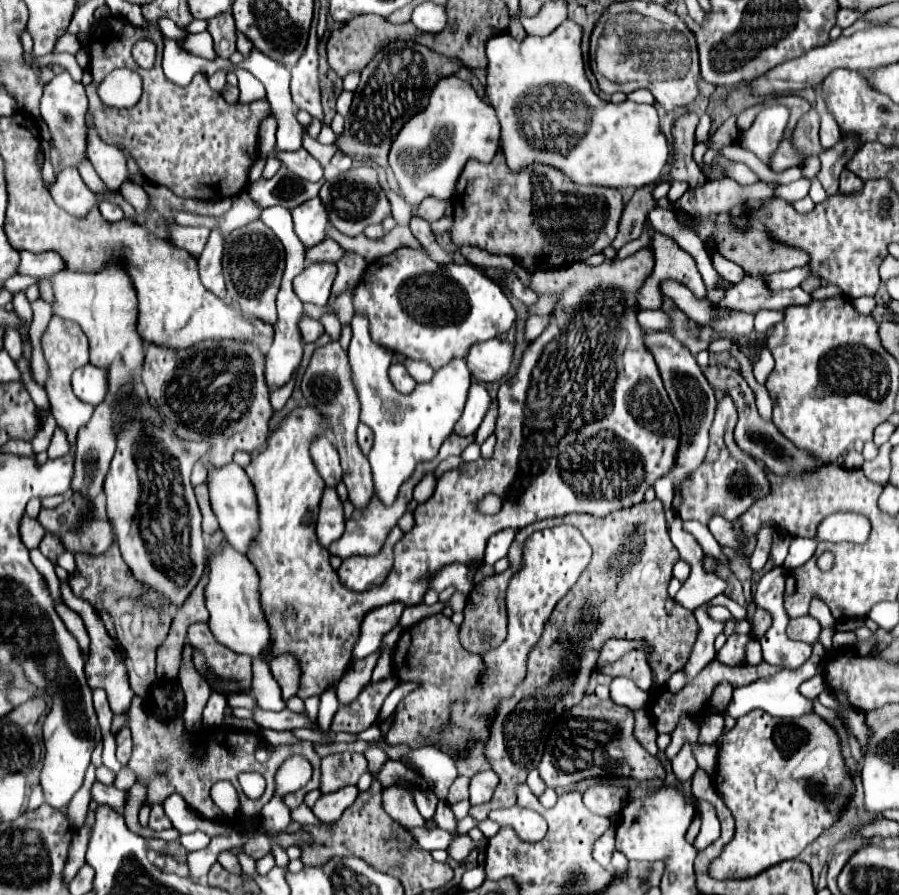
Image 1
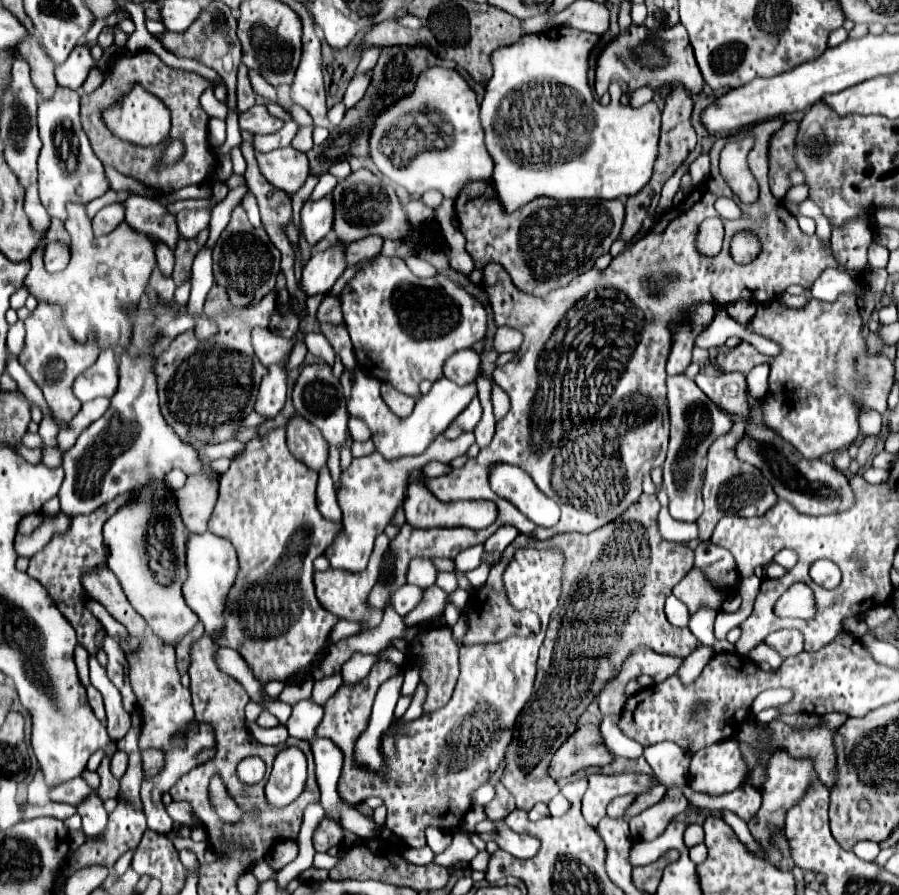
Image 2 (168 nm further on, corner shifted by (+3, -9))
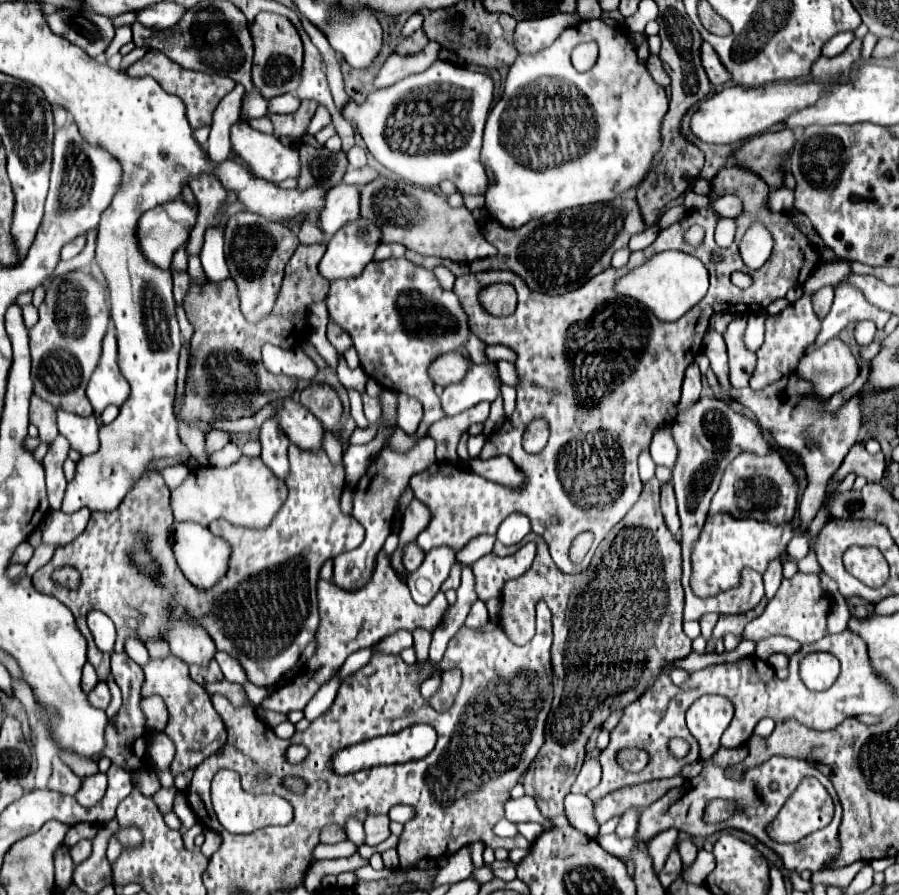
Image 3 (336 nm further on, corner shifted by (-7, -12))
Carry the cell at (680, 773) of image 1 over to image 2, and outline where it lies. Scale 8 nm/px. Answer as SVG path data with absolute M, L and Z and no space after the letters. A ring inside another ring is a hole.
M668 788L666 796L652 808L642 810L638 816L630 818L632 836L638 840L652 840L664 832L664 828L688 806L688 800L682 794L682 788Z

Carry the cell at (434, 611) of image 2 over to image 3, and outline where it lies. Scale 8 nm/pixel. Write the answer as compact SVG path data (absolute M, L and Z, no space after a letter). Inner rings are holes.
M380 551L374 577L370 579L368 585L364 585L358 591L344 591L336 587L332 581L318 581L318 607L320 607L320 627L314 637L316 651L306 663L306 671L296 673L296 677L290 683L278 687L272 695L268 695L268 699L264 699L262 703L264 709L278 713L304 709L312 695L332 677L332 673L338 667L342 667L348 655L352 655L358 649L380 643L384 637L398 629L414 631L416 627L424 627L428 631L434 631L442 619L442 613L448 609L448 601L440 591L426 607L416 605L408 595L406 583L402 583L398 573L392 569L386 553Z

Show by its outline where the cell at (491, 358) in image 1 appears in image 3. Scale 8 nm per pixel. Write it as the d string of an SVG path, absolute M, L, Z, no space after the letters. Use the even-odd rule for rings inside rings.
M448 353L448 355L440 355L432 361L432 367L428 367L430 371L430 379L436 383L436 385L452 385L452 383L458 383L466 371L470 367L470 361L468 357L460 355L460 353Z

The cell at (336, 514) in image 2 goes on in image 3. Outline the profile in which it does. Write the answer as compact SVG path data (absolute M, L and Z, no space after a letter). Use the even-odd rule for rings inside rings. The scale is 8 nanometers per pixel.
M324 431L322 449L328 453L328 457L330 457L332 463L340 463L340 461L342 461L342 459L340 459L340 457L342 457L342 443L340 443L340 439L338 439L336 433Z

